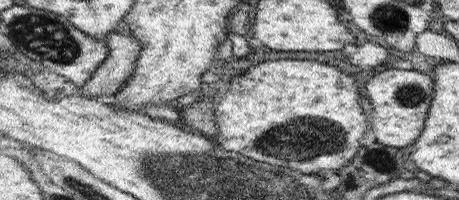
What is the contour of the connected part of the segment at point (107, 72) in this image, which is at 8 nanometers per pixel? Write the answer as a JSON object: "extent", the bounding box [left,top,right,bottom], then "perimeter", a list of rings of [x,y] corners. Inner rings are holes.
{"extent":[76,31,142,99],"perimeter":[[[115,31],[106,35],[105,43],[109,49],[107,58],[76,92],[89,99],[118,94],[130,81],[136,69],[136,59],[142,49],[142,44],[136,36],[121,35]]]}

